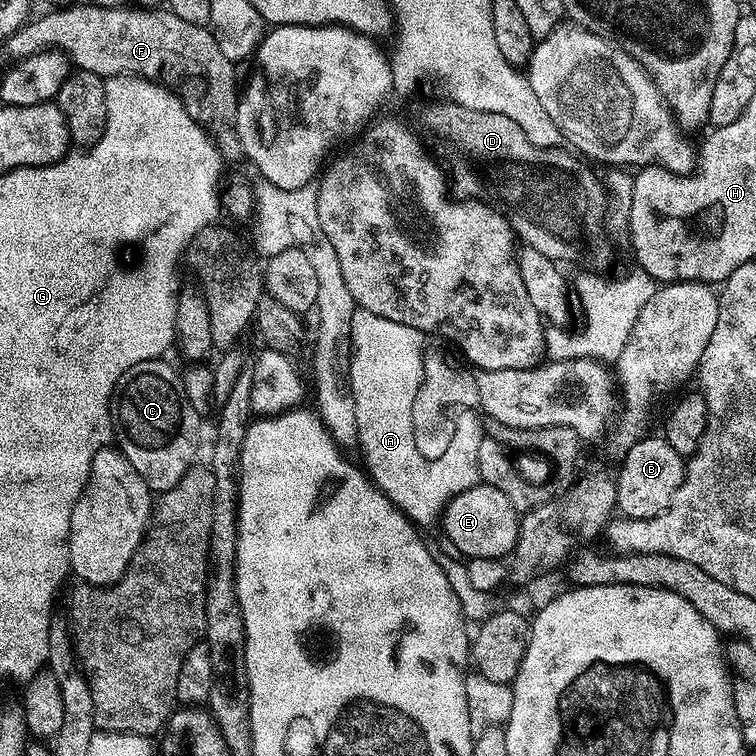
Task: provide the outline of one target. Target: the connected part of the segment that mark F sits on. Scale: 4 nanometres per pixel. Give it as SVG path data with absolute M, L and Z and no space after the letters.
M94 2L76 4L73 8L60 8L57 12L50 12L38 20L34 18L24 24L8 40L6 51L8 51L9 61L15 62L37 56L39 52L45 50L55 50L67 57L73 69L98 74L105 78L139 76L142 80L151 80L154 84L169 88L180 99L190 119L208 134L215 148L221 154L227 153L230 122L236 116L238 99L237 65L218 50L210 27L186 22L171 10L163 11L147 12L144 8L127 8L127 6L103 8Z

